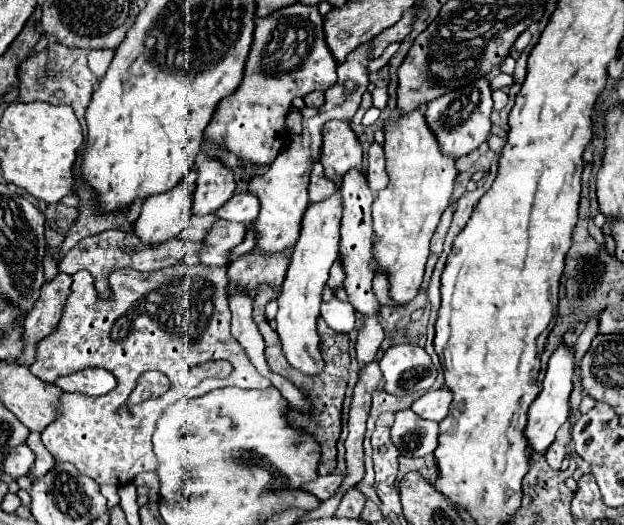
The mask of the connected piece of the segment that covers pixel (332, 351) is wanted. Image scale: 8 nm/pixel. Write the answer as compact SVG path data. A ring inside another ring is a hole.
M259 286L259 290L255 290L255 300L253 300L253 318L265 338L265 346L267 346L267 358L269 358L269 366L279 372L281 376L289 378L293 384L297 384L305 396L309 394L309 398L315 402L315 408L313 408L313 416L309 418L307 414L301 414L297 410L291 410L289 412L289 422L295 422L293 426L303 426L303 430L311 432L317 442L321 444L321 464L319 464L319 474L325 476L325 474L331 474L333 468L335 468L335 456L337 456L337 440L339 440L339 434L341 434L341 406L343 406L343 398L345 398L345 386L347 386L347 380L349 380L349 336L347 334L339 334L339 332L333 332L323 318L319 318L317 322L317 330L321 334L321 352L323 352L323 360L325 360L325 370L317 376L305 376L297 370L293 370L283 352L281 352L281 342L279 342L279 336L277 332L271 330L269 322L265 320L263 312L265 312L265 304L269 300L277 298L277 290L273 290L271 286Z

